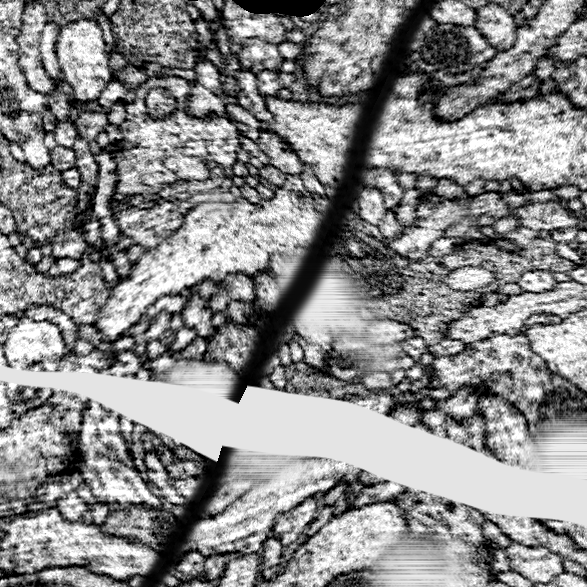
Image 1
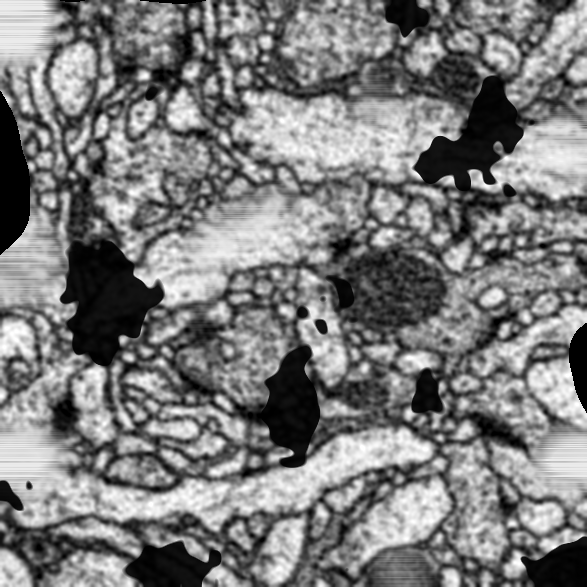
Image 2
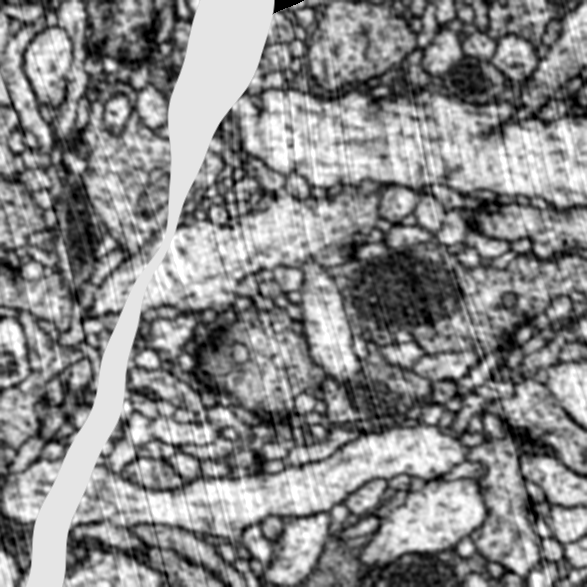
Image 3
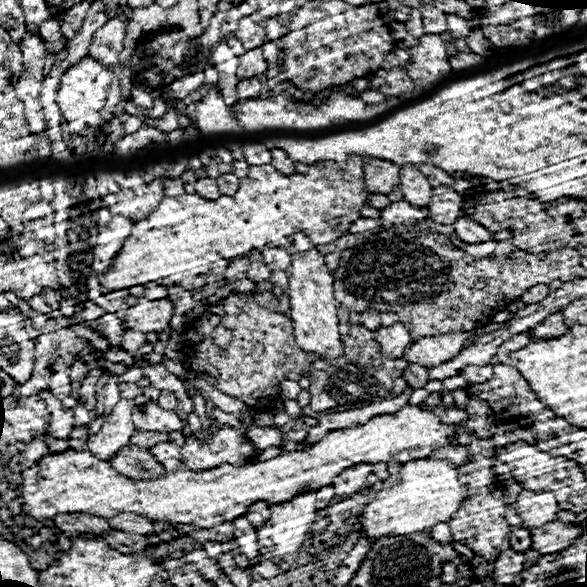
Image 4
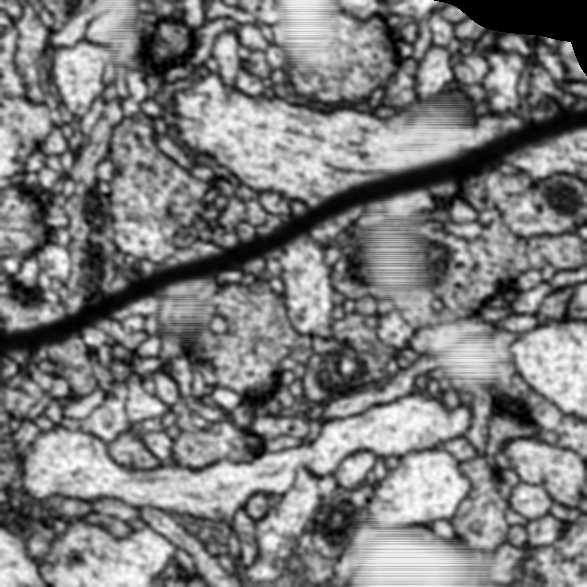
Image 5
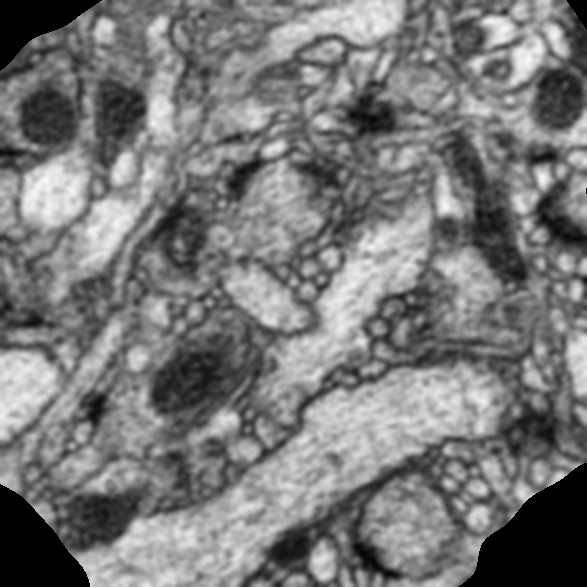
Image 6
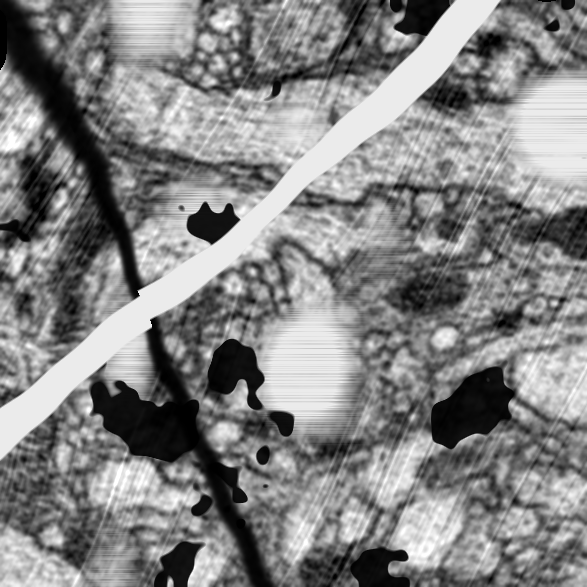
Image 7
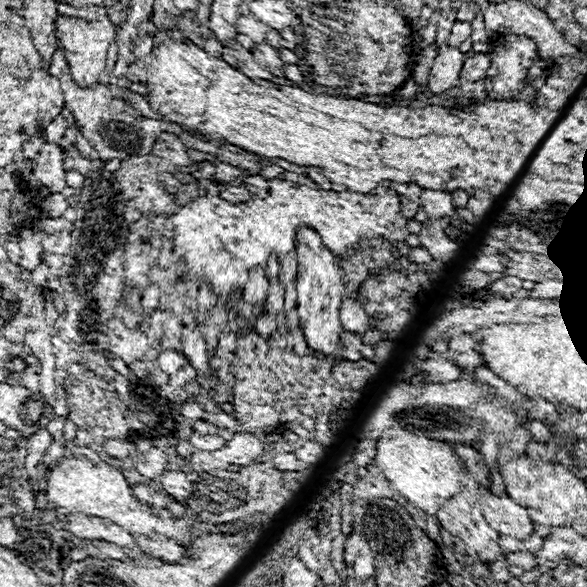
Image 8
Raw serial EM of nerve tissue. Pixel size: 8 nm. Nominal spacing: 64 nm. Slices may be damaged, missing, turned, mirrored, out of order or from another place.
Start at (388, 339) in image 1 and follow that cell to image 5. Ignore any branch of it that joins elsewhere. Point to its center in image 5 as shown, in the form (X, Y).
(434, 341)

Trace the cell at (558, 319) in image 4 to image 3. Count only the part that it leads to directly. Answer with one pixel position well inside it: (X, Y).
(572, 353)

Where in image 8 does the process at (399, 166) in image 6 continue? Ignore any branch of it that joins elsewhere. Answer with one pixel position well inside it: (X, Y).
(128, 344)

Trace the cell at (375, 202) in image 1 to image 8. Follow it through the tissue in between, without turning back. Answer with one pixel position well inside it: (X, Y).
(434, 204)

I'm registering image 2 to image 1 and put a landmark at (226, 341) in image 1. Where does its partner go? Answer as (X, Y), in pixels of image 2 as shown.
(180, 357)

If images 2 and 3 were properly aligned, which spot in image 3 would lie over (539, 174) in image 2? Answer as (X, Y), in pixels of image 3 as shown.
(548, 177)

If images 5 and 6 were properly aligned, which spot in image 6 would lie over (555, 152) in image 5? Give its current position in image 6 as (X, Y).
(137, 545)

